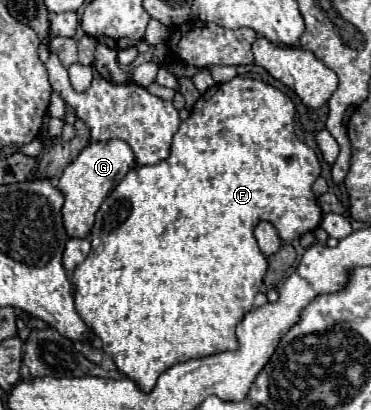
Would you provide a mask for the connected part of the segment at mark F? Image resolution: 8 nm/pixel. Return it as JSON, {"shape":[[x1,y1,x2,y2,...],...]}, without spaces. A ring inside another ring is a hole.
{"shape":[[234,77,228,83,210,87,196,101,190,117,176,131,176,135,172,139,170,155,164,161,160,161,156,165,136,165,118,183,118,187,108,195,108,199,102,203,102,207,96,213,96,223,90,233,92,251,86,257,86,261,82,265,78,265,72,273,72,283,76,289,76,293,74,293,76,311,84,319,84,323,88,327,92,327,92,331,102,339,102,349,114,359,116,367,126,377,130,377,142,391,150,393,154,389,160,373,164,373,174,363,214,355,220,351,238,349,234,329,244,319,244,315,248,311,252,311,254,295,258,295,258,291,264,283,266,269,268,269,268,261,266,261,266,257,262,257,262,251,254,239,254,229,260,221,268,221,276,227,278,235,286,243,302,237,308,231,318,229,320,221,322,221,322,209,316,203,316,197,312,195,310,187,312,187,314,179,320,175,320,171,322,171,320,159,314,153,314,149,310,149,306,143,298,141,294,135,294,103,292,103,292,99,264,81]]}

